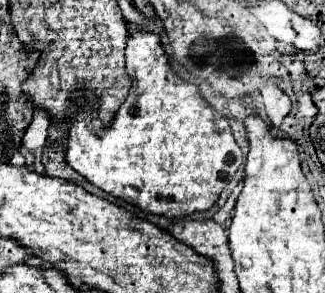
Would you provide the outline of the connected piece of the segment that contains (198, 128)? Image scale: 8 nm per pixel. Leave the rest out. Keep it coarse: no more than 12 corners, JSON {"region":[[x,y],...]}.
{"region":[[130,33],[130,95],[108,129],[88,103],[68,165],[176,219],[242,163],[226,117]]}

